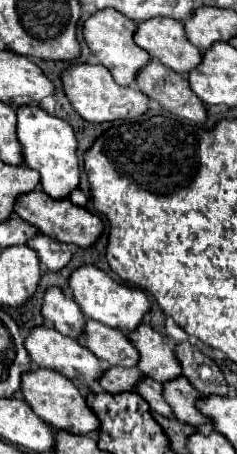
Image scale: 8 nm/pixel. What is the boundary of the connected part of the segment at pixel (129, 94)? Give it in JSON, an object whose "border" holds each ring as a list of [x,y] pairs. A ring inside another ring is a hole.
{"border":[[[72,64],[64,74],[64,92],[68,100],[72,102],[74,110],[88,122],[134,122],[138,116],[148,112],[150,98],[140,92],[136,86],[118,86],[104,66],[92,66],[92,64]]]}

